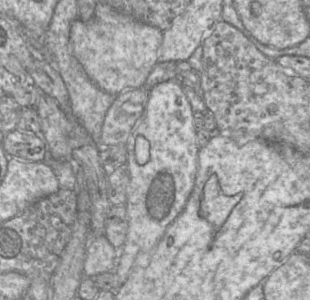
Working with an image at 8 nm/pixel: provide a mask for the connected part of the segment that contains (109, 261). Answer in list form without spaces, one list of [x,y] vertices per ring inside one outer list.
[[[104,234],[91,237],[83,266],[85,277],[93,278],[101,273],[114,271],[117,258],[118,251]]]

